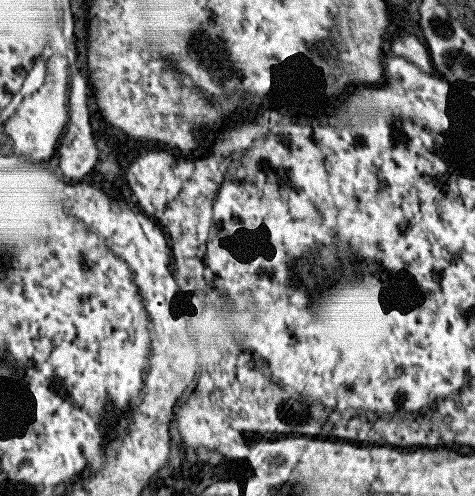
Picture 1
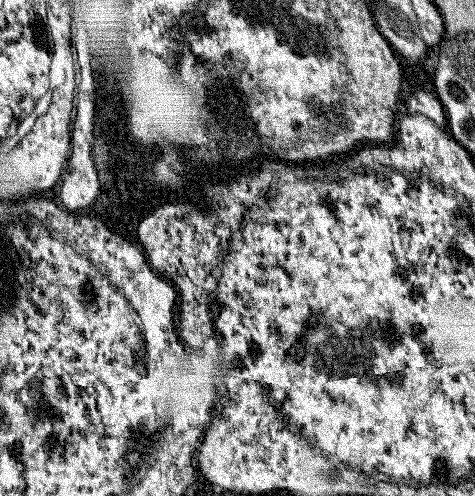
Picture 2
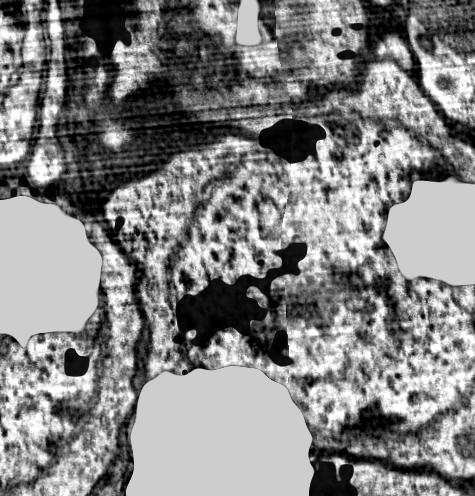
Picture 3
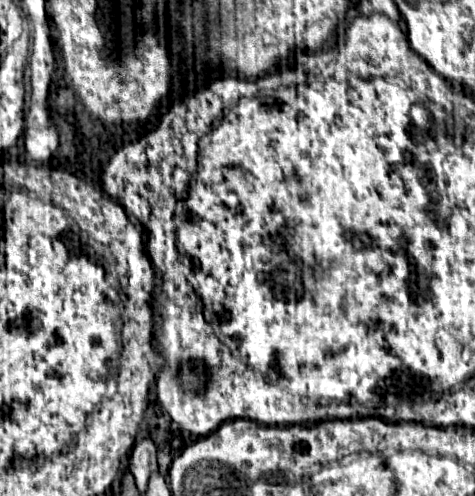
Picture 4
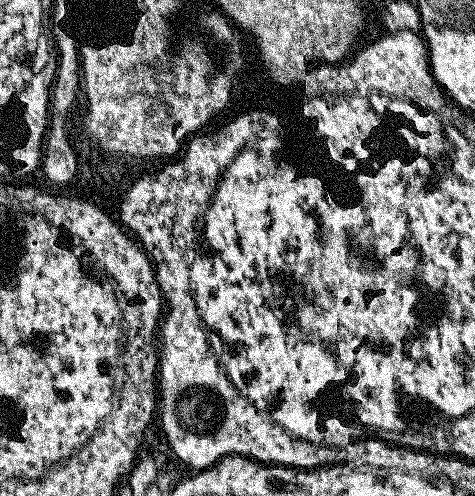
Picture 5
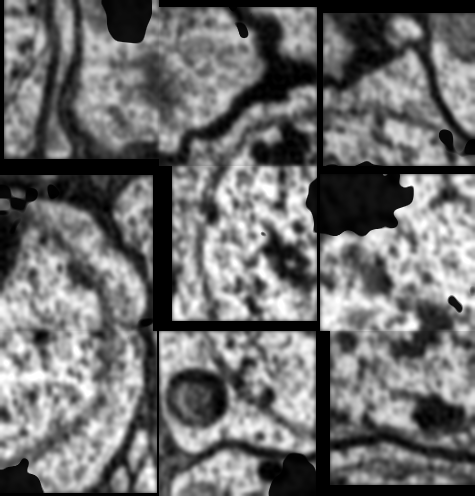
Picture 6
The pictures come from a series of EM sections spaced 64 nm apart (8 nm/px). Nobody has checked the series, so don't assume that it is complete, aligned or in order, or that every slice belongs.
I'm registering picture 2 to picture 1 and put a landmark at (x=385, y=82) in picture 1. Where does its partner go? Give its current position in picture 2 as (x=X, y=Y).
(x=401, y=146)

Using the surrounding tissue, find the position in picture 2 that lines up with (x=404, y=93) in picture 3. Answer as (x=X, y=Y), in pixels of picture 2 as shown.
(x=434, y=141)

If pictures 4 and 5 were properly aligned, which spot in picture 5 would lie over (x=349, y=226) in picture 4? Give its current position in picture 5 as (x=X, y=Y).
(x=361, y=246)

